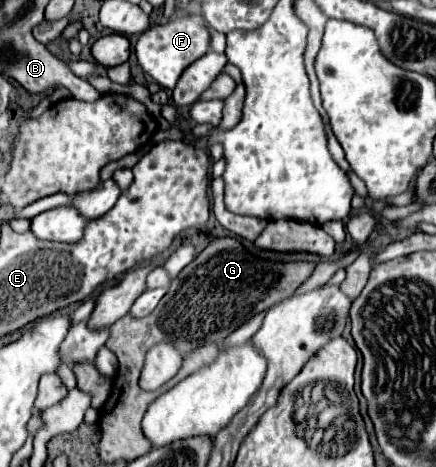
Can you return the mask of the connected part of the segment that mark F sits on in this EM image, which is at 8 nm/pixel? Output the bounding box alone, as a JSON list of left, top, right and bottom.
[135,18,209,90]

